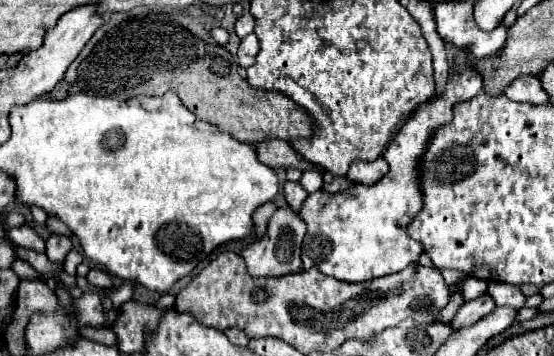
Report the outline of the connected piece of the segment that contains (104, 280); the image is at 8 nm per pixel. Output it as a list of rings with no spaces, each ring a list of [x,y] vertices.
[[[92,268],[92,270],[88,272],[86,280],[88,280],[92,286],[96,286],[96,288],[110,288],[110,286],[112,286],[110,276],[108,276],[104,270],[98,270],[98,268]]]

